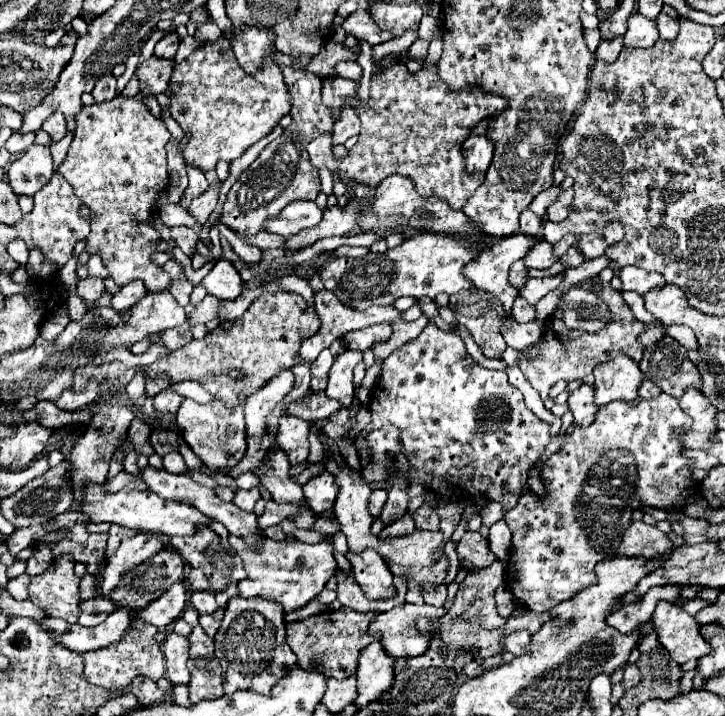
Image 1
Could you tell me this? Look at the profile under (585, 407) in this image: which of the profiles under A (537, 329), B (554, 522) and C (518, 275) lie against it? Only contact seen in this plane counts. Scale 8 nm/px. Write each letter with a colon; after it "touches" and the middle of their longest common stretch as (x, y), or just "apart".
A: apart
B: touches (593, 419)
C: apart

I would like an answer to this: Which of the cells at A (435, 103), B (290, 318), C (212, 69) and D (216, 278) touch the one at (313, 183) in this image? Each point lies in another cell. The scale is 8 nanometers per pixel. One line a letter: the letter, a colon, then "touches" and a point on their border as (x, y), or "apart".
A: touches (308, 152)
B: apart
C: touches (287, 86)
D: apart

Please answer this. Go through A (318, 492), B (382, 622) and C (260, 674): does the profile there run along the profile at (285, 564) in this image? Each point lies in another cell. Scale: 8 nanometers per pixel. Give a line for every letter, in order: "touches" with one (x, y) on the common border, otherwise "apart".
A: apart
B: apart
C: touches (264, 597)

